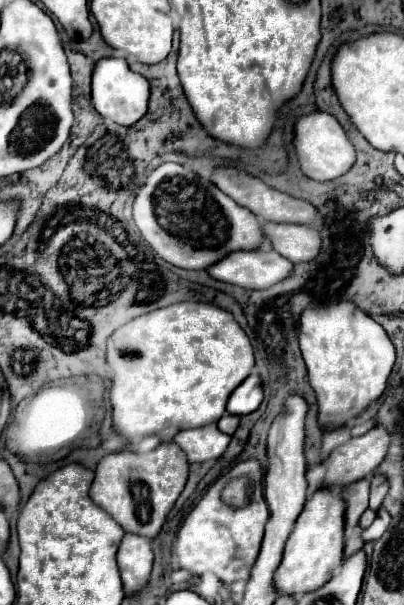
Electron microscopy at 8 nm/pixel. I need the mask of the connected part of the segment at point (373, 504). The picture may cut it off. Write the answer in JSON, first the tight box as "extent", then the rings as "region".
{"extent":[370,476,386,510],"region":[[[374,476],[370,480],[370,510],[378,510],[382,504],[382,498],[386,496],[386,478]]]}

